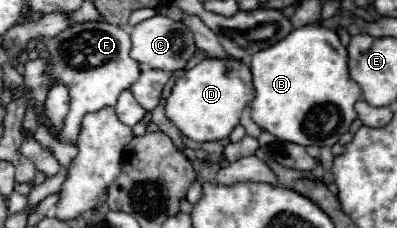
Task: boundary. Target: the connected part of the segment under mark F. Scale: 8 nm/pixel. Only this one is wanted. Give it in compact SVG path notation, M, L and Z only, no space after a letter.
M106 21L70 25L66 31L58 33L56 37L46 39L46 53L50 55L50 61L38 57L38 59L30 59L24 65L24 85L22 85L20 91L24 95L26 105L30 105L34 109L38 121L44 123L44 125L50 125L50 121L44 115L44 103L46 103L48 91L52 89L54 83L62 83L64 87L68 87L68 91L70 91L70 111L68 111L68 115L64 119L62 129L56 133L56 139L62 141L62 143L76 143L78 135L80 135L80 129L82 129L84 115L100 111L106 105L114 105L118 101L118 95L124 89L128 89L140 75L140 65L134 63L134 59L130 59L130 55L128 55L130 53L130 35L122 27L106 23Z

